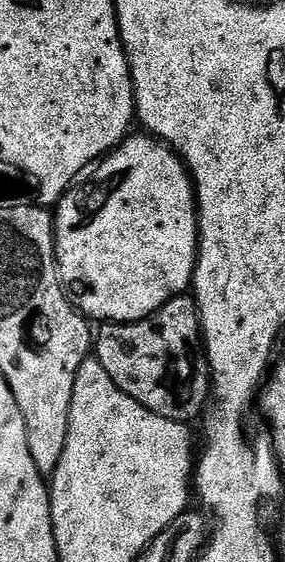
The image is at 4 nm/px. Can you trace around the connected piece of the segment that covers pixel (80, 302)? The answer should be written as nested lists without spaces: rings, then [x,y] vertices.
[[[130,133],[124,142],[120,142],[117,147],[100,159],[92,167],[88,177],[74,182],[55,207],[57,271],[61,277],[61,285],[64,286],[65,292],[69,295],[73,305],[86,318],[90,320],[98,318],[98,323],[101,324],[138,322],[144,318],[149,318],[156,310],[163,308],[163,304],[167,304],[173,298],[178,298],[180,294],[186,293],[192,287],[193,273],[197,267],[197,191],[193,189],[193,179],[189,177],[189,170],[181,161],[180,154],[173,147],[166,146],[160,138],[152,137],[148,133],[137,133]]]

